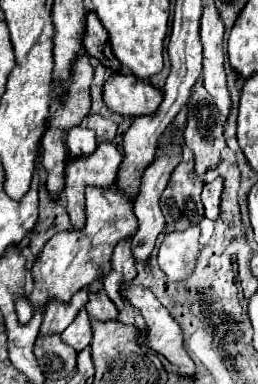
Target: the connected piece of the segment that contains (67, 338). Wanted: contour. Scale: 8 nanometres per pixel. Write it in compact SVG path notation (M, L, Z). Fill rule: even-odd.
M82 308L82 312L74 318L74 322L60 334L62 342L72 346L76 352L84 350L92 342L92 328L90 328L90 318L88 312Z

